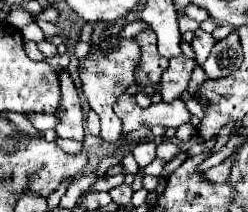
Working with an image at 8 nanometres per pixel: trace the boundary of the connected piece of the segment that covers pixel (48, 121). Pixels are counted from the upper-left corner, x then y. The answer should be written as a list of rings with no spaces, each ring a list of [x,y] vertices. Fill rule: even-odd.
[[[28,114],[28,120],[32,122],[32,126],[36,130],[50,130],[58,124],[58,118],[52,114],[52,116],[46,116],[46,114]]]

